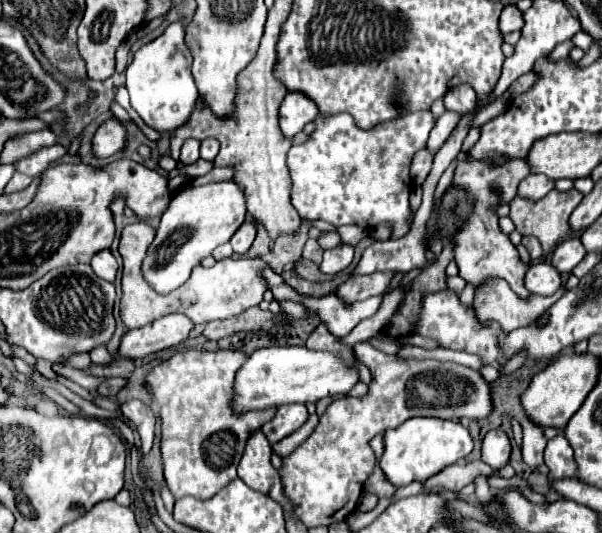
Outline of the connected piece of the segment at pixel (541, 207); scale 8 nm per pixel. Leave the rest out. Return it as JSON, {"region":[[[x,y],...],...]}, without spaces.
{"region":[[[575,188],[569,190],[569,192],[559,192],[559,190],[551,190],[547,196],[543,196],[541,200],[537,202],[531,202],[529,198],[521,198],[521,196],[515,196],[511,200],[511,212],[509,212],[509,218],[513,220],[515,224],[515,230],[521,234],[521,236],[535,236],[539,238],[541,246],[543,246],[543,252],[551,252],[551,248],[563,238],[563,236],[573,236],[573,238],[579,238],[583,232],[579,232],[577,236],[571,232],[569,228],[569,216],[571,212],[579,206],[579,202],[583,200],[583,194],[577,192]]]}

